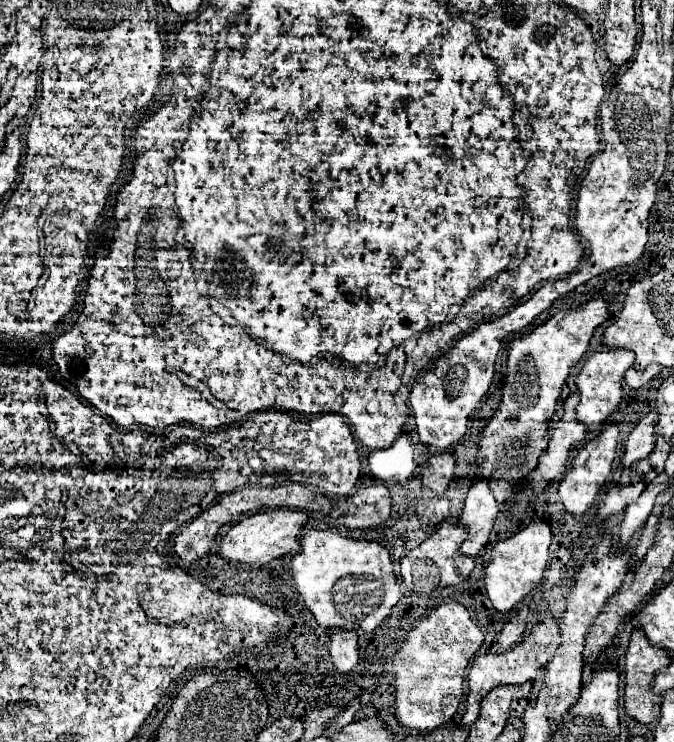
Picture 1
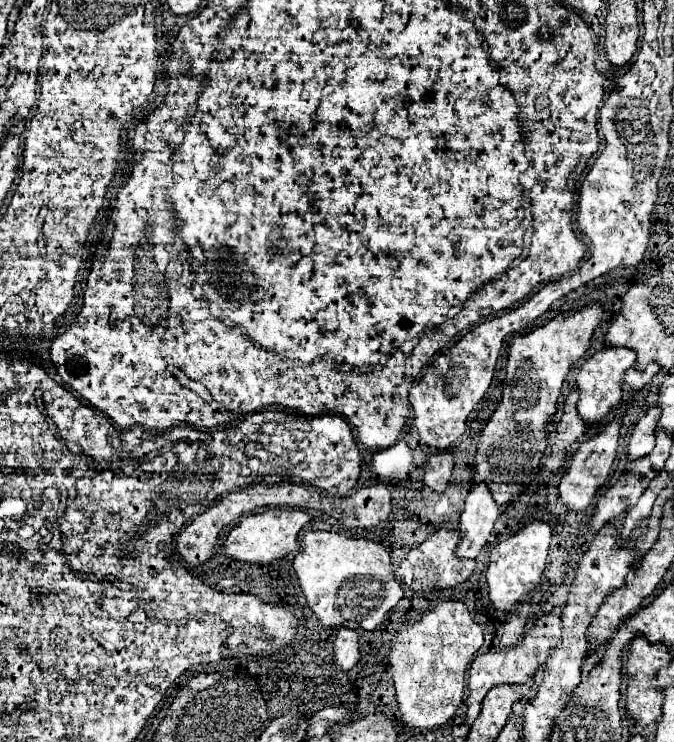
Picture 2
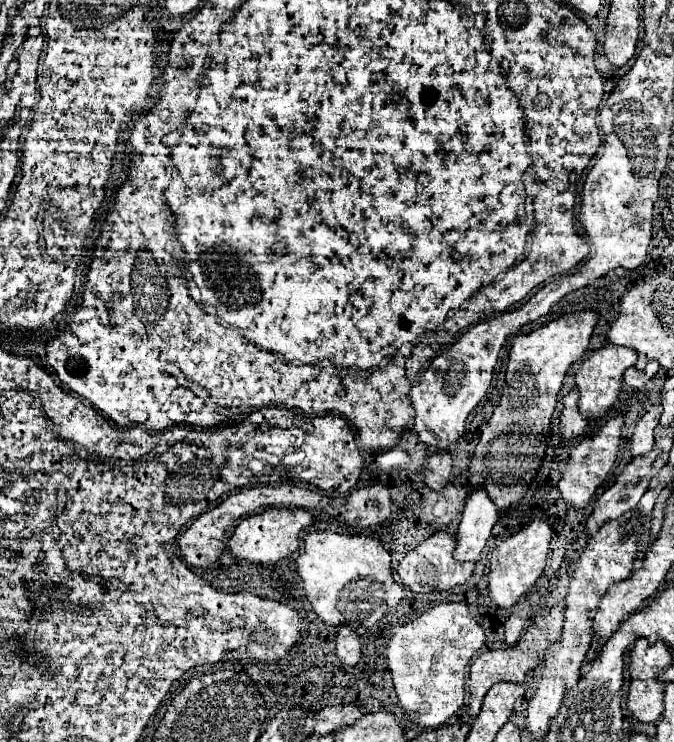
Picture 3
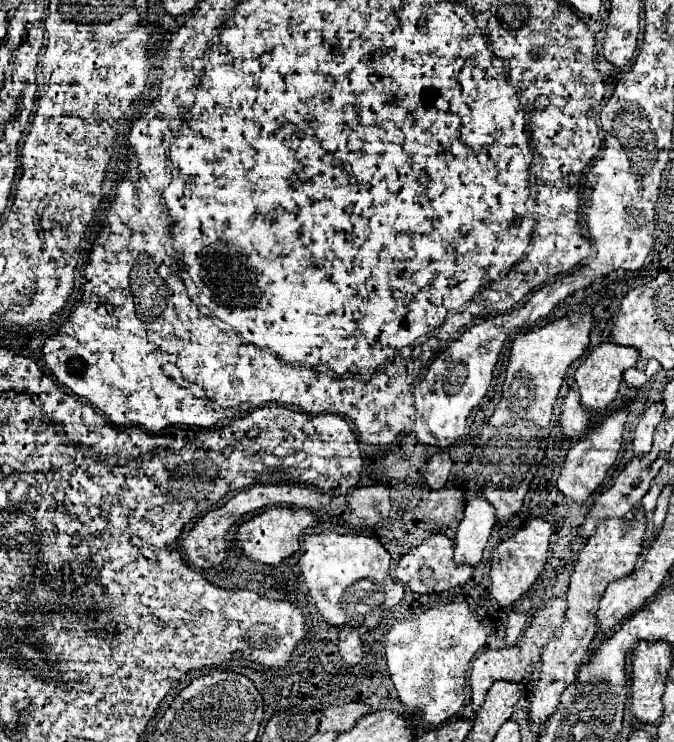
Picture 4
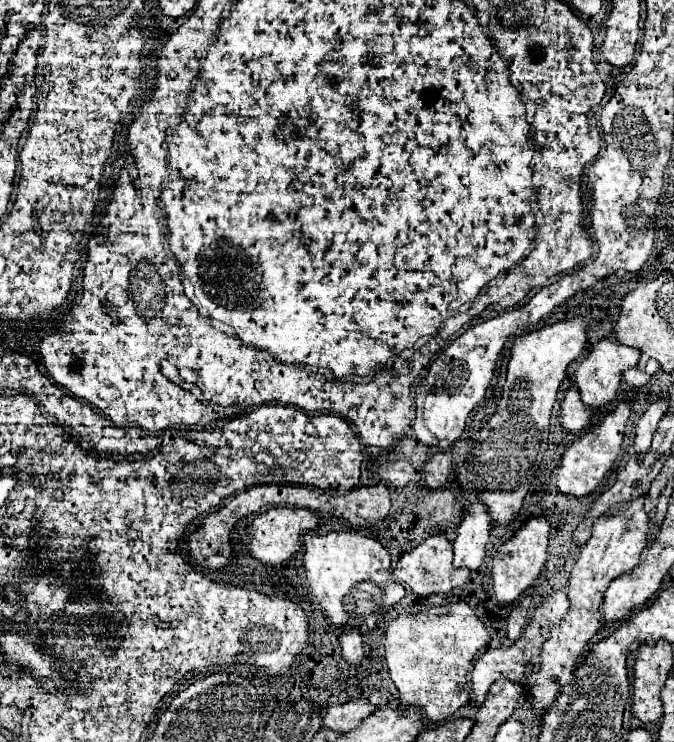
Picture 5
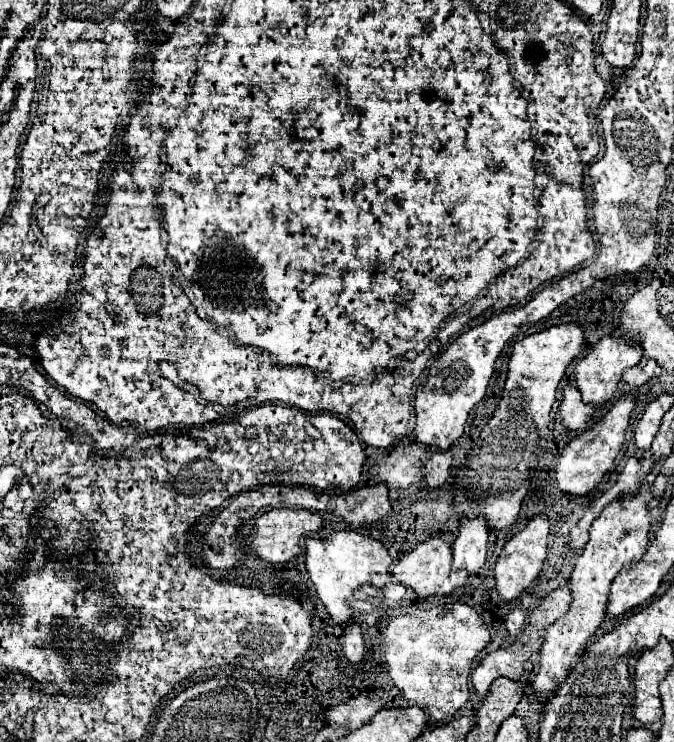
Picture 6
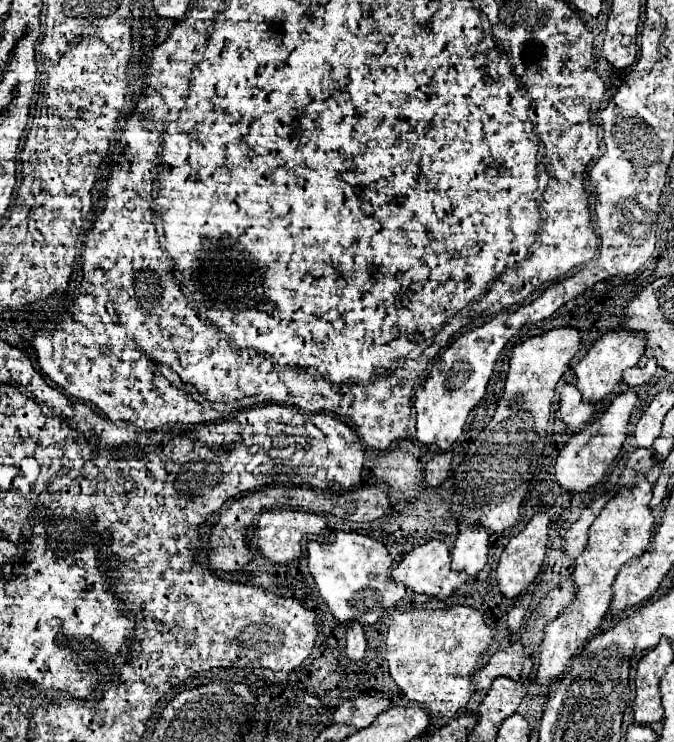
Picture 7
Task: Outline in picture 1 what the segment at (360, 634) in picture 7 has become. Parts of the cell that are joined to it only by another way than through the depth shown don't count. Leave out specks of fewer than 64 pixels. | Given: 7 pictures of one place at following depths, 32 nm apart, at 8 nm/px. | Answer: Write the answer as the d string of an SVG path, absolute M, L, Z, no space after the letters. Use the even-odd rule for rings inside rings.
M336 630L330 636L328 654L338 672L350 672L358 664L358 634Z

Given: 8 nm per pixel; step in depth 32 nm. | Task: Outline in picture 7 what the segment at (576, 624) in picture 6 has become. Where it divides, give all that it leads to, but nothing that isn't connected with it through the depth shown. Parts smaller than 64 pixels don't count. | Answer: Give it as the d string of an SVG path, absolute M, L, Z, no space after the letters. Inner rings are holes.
M640 476L636 482L636 488L620 490L600 512L600 516L590 526L590 540L584 548L584 552L576 558L574 568L574 600L570 606L546 626L544 640L540 644L540 666L536 682L542 686L550 686L562 678L566 672L566 664L572 664L572 660L582 652L584 644L594 636L594 630L604 620L604 614L610 608L612 600L612 582L620 568L644 554L644 548L650 542L650 536L654 534L654 516L648 508L648 502L652 500L652 484Z

